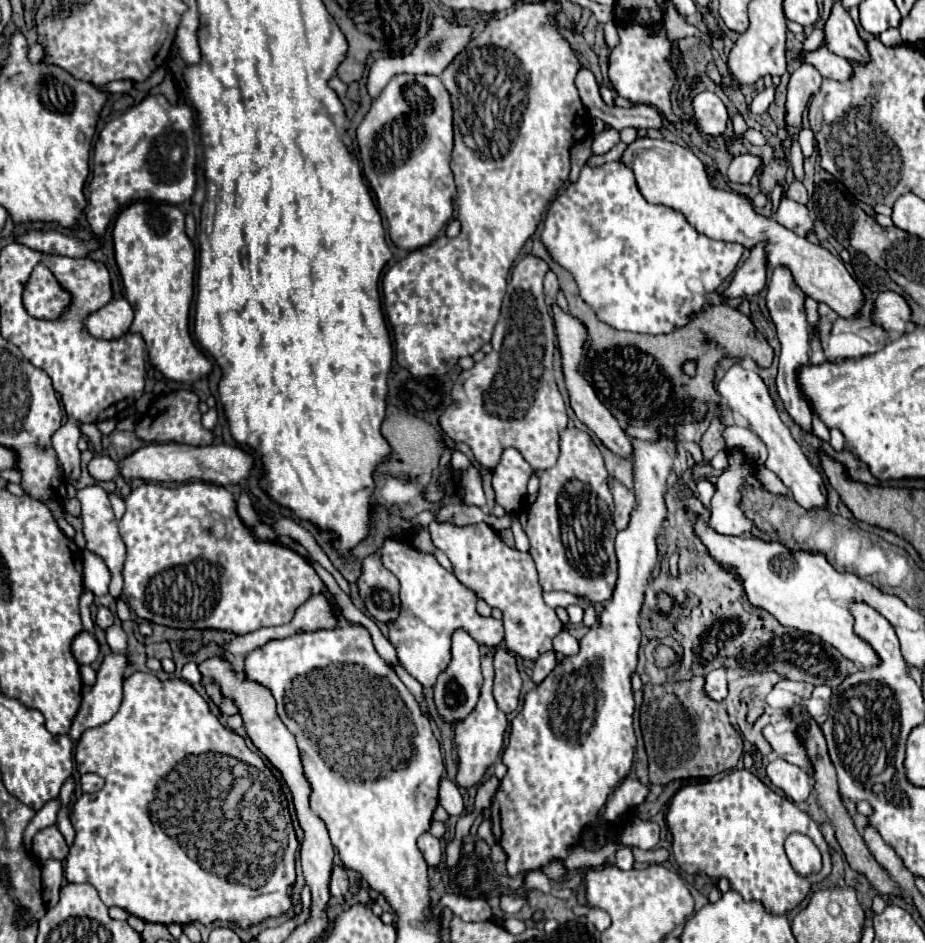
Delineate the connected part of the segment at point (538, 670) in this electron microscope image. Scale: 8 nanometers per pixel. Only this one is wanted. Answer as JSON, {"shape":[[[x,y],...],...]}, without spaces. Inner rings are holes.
{"shape":[[[551,650],[551,652],[543,652],[537,660],[535,660],[535,664],[533,664],[533,682],[543,682],[545,680],[545,676],[555,668],[555,664],[557,664],[557,658],[555,658],[555,652]]]}

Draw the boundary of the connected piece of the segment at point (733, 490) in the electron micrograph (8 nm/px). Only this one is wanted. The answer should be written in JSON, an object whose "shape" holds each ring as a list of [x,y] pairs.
{"shape":[[[729,448],[727,462],[729,466],[717,476],[715,496],[711,498],[709,506],[711,508],[709,526],[715,528],[719,534],[739,536],[751,532],[753,528],[751,520],[747,520],[747,516],[741,510],[739,496],[741,488],[749,486],[747,478],[755,476],[757,468],[739,448]]]}

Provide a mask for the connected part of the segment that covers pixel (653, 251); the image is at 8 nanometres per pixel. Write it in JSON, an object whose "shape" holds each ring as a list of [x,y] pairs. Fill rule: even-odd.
{"shape":[[[609,162],[597,168],[581,168],[577,182],[569,184],[551,202],[541,242],[549,254],[575,276],[581,298],[595,310],[599,320],[617,330],[639,334],[673,332],[687,324],[687,316],[691,316],[691,312],[703,310],[705,294],[715,292],[735,272],[745,250],[741,244],[711,240],[695,232],[695,228],[687,224],[685,216],[671,212],[671,208],[649,204],[637,190],[633,172],[619,162]],[[689,282],[701,282],[705,294],[693,292]]]}

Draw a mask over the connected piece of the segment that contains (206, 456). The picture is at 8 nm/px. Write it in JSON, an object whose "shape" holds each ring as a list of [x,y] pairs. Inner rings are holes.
{"shape":[[[151,442],[137,448],[135,452],[131,452],[129,456],[121,460],[113,460],[109,454],[95,454],[87,468],[91,478],[99,482],[109,482],[121,476],[125,480],[141,478],[145,482],[161,482],[161,484],[203,480],[203,482],[229,486],[229,484],[239,484],[241,480],[245,480],[251,472],[251,466],[253,466],[253,458],[235,446],[225,446],[225,444],[191,446],[191,444],[175,444],[175,442],[165,442],[165,444]]]}

